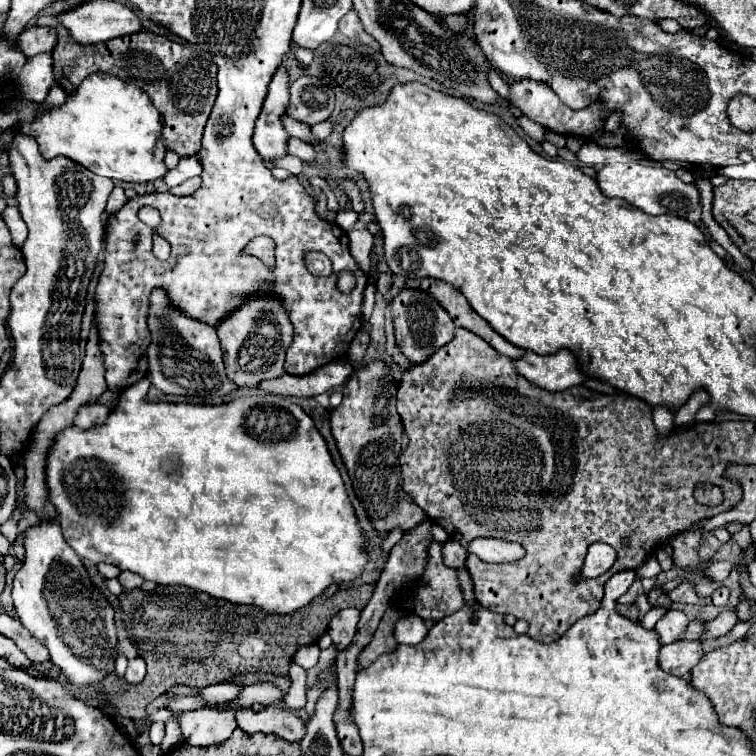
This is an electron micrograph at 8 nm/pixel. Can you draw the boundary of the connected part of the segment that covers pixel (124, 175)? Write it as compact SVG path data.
M106 72L90 74L78 92L68 96L64 106L52 108L34 122L24 122L16 128L38 140L44 158L70 156L98 176L122 182L154 182L168 174L164 164L162 114L146 92Z

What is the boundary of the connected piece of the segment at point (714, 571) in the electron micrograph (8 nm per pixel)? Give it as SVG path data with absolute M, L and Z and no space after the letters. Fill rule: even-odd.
M708 562L706 564L706 574L718 582L722 582L732 570L732 564L730 562Z

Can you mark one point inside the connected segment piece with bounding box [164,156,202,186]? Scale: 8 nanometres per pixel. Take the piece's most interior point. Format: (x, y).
(189, 167)

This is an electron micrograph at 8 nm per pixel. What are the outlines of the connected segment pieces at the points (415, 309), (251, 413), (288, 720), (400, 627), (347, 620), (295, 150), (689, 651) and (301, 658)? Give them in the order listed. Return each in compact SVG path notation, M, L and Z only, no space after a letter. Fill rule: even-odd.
M402 288L398 296L392 302L392 316L394 316L394 330L396 330L396 342L400 344L400 350L408 358L410 364L424 362L430 354L434 354L440 346L450 342L454 338L454 322L450 314L428 294L418 288Z
M147 377L138 380L120 394L120 404L108 416L104 426L94 426L90 430L66 428L54 442L48 464L46 480L50 488L50 500L58 510L58 522L62 526L64 538L70 548L82 558L92 562L114 562L120 570L130 570L140 574L144 580L156 584L182 584L192 590L202 590L214 598L226 598L234 604L248 604L266 610L268 614L290 614L316 596L320 596L332 584L352 584L362 576L364 566L370 562L366 550L368 538L360 528L354 506L346 494L342 476L330 456L328 444L322 434L316 430L312 418L294 402L282 396L244 396L226 404L216 406L198 406L198 404L167 402L144 402L144 393L151 383Z
M262 708L260 712L238 710L238 726L244 732L264 732L276 734L286 742L298 742L304 734L304 720L292 710L282 708Z
M406 614L398 620L398 624L394 628L394 638L400 644L418 644L424 640L426 632L428 632L428 628L420 616Z
M346 608L346 610L338 612L338 616L334 616L334 620L330 620L328 634L332 636L332 644L336 646L338 652L346 650L346 646L354 638L358 620L360 620L360 612L356 608Z
M298 138L288 140L288 154L298 156L300 160L314 160L314 148Z
M678 640L662 646L660 668L674 676L686 676L704 654L704 644L700 640Z
M312 644L310 646L302 647L300 650L298 650L296 655L294 655L293 661L304 667L304 669L310 669L318 662L319 655L319 646L317 644Z

